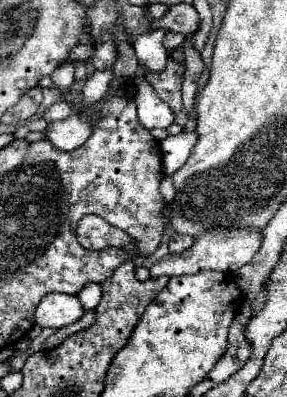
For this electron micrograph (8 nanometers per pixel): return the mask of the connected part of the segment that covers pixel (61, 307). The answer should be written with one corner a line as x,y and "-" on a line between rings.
48,294
36,308
36,324
42,328
64,328
82,318
84,308
76,296

